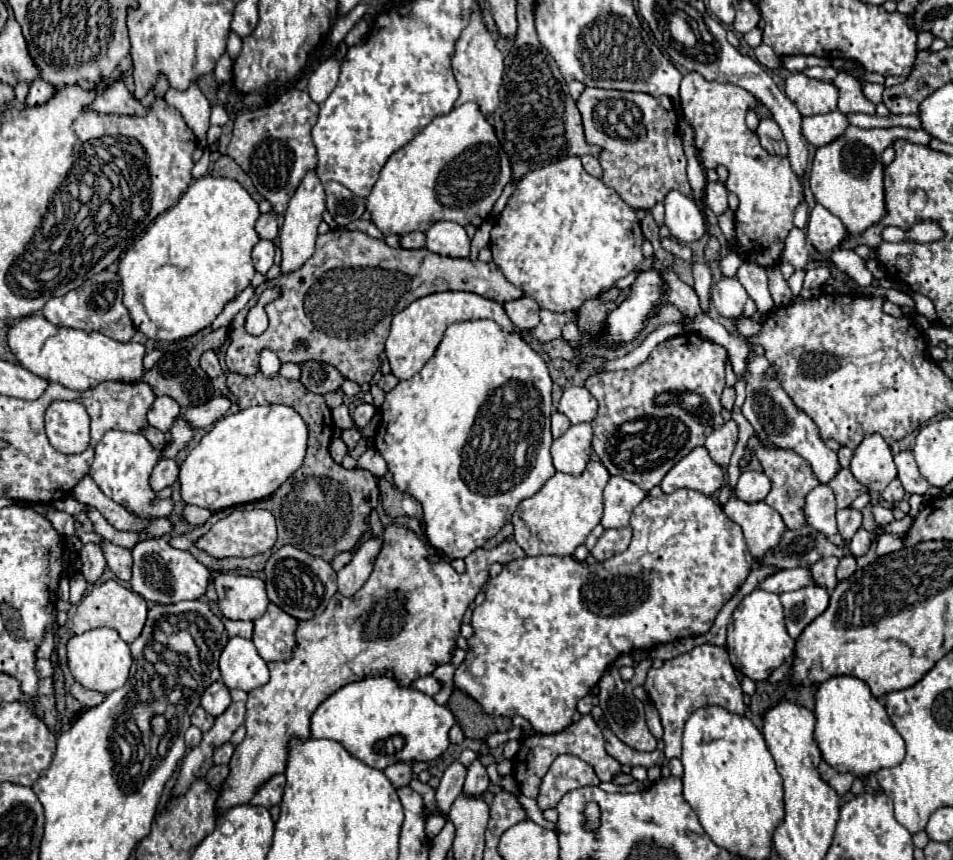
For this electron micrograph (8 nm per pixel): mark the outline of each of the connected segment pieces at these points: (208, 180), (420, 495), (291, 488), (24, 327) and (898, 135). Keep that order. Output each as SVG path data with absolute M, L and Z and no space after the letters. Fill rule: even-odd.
M203 175L193 181L179 203L159 215L119 263L117 273L123 281L123 303L129 309L133 325L155 341L177 341L209 327L223 307L235 299L255 275L251 251L259 243L259 235L255 231L259 215L261 211L257 201L241 187L239 181L211 175Z
M477 319L477 321L461 321L461 323L449 325L435 355L425 363L425 367L413 379L399 381L399 385L385 395L385 403L381 405L381 425L377 427L377 435L373 437L375 449L387 461L397 489L403 493L409 493L423 505L423 515L425 515L423 519L425 519L425 527L427 527L425 535L437 551L445 553L451 559L455 559L455 557L465 559L471 551L479 549L487 539L491 539L493 535L499 533L499 529L511 519L511 515L521 499L533 497L545 485L545 481L549 481L555 475L555 467L553 467L551 455L549 455L549 447L553 441L553 437L551 437L551 387L553 387L553 381L549 377L545 359L521 337L519 331L505 333L505 329L501 329L495 321ZM479 409L481 409L481 441L477 443L477 457L481 457L489 451L489 459L475 459L473 455L465 457L465 451L473 453L471 449L465 449L465 443L471 435L471 429L475 425L475 417L477 417Z
M257 371L255 375L239 375L239 373L229 373L227 375L227 385L229 391L233 395L239 397L239 407L247 409L251 405L271 405L271 403L281 403L281 405L289 405L293 407L307 423L309 429L309 447L307 447L307 455L303 465L273 493L269 495L269 499L261 499L251 503L249 507L253 509L267 509L273 513L273 517L277 519L277 529L279 529L279 539L273 545L271 551L263 553L263 555L255 555L249 559L223 559L217 561L213 557L209 557L207 553L195 549L193 541L197 537L201 537L203 533L207 533L211 529L213 523L217 523L217 519L223 519L229 509L217 511L211 515L211 519L201 525L195 527L189 533L177 535L169 539L169 545L175 549L185 549L189 553L193 553L193 557L197 561L201 561L207 569L249 569L249 571L261 571L265 567L265 561L269 559L271 553L275 553L279 547L283 545L295 545L297 549L307 551L309 555L317 555L325 561L331 561L337 553L341 551L353 551L357 541L361 539L361 535L365 533L365 517L369 515L369 511L373 507L377 507L379 503L379 489L377 489L377 481L375 475L363 469L343 469L341 465L337 465L327 447L333 439L333 417L331 417L331 409L325 405L325 397L317 395L317 393L309 393L299 381L291 381L285 379L281 375L275 377L265 377L261 371Z
M27 315L9 325L7 345L17 357L17 363L37 377L65 385L67 389L85 391L101 381L135 383L141 379L145 347L139 343L119 343L101 333L87 333L71 327L57 327L43 315Z
M849 125L841 137L831 141L829 145L817 147L813 165L811 165L811 191L827 211L837 215L851 235L859 235L869 225L877 223L885 215L885 201L883 201L883 165L881 153L895 141L895 139L909 139L913 143L929 145L933 137L925 131L905 129L905 127L891 127L891 129L859 129Z

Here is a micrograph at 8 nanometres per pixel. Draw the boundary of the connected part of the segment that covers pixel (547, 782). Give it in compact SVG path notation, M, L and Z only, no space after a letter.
M569 753L559 755L547 775L543 777L537 805L541 811L557 807L561 797L573 789L587 787L587 785L599 785L601 781L597 779L593 767L579 757L573 757Z

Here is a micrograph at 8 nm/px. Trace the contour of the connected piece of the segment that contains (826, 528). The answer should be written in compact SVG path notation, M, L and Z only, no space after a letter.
M817 485L805 495L803 503L805 523L817 529L819 533L825 533L825 537L829 537L829 543L833 543L835 547L845 547L847 541L837 533L835 513L837 513L837 501L829 485Z

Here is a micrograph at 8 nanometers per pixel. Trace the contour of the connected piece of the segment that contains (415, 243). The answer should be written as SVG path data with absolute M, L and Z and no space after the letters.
M407 233L399 237L399 245L405 249L421 249L425 245L425 235L423 233Z

